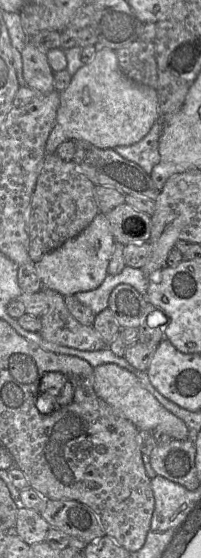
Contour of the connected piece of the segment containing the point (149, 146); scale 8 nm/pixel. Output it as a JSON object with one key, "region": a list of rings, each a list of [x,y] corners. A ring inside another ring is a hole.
{"region":[[[157,120],[148,134],[139,142],[129,146],[117,146],[114,150],[125,159],[140,165],[150,174],[154,166],[160,161],[159,138],[163,124],[162,121]]]}

